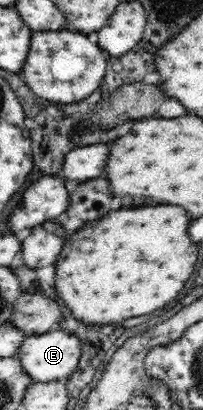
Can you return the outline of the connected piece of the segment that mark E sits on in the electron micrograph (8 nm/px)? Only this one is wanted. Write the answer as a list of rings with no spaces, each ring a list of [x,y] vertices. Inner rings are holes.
[[[62,327],[53,332],[26,337],[19,346],[16,354],[23,372],[30,376],[32,382],[60,381],[66,383],[69,376],[77,372],[78,358],[80,358],[80,342],[66,334]]]

